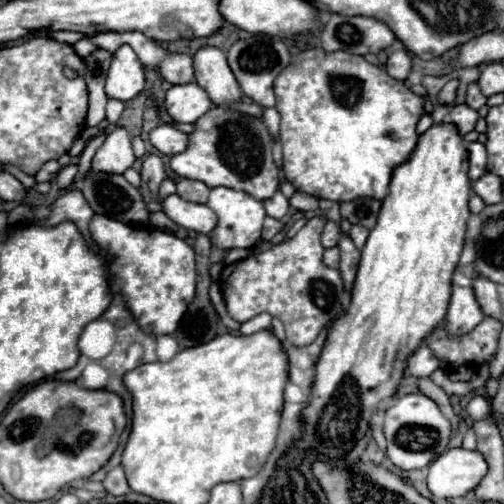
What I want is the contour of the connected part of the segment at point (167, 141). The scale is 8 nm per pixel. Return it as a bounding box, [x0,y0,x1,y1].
[149,124,185,154]

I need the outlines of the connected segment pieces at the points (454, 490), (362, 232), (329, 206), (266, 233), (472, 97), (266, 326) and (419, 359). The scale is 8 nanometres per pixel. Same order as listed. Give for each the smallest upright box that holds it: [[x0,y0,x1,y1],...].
[[427,448,485,498],[349,226,369,250],[319,200,341,222],[261,216,283,240],[465,82,487,110],[241,314,273,336],[407,344,439,376]]

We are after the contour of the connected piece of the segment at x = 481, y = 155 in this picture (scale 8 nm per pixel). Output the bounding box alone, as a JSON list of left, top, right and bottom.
[469,142,487,180]

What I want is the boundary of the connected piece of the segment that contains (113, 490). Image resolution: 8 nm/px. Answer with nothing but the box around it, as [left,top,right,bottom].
[103,466,129,496]

